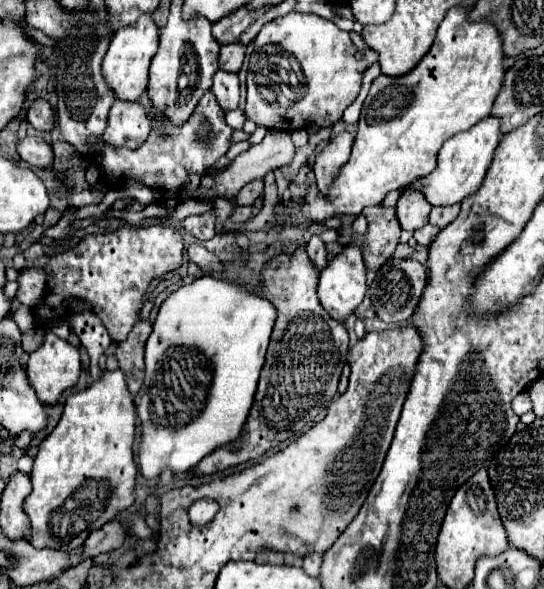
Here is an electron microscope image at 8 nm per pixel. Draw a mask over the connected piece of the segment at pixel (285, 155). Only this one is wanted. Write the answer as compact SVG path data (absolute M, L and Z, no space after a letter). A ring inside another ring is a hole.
M268 130L264 140L256 146L252 146L250 150L242 152L236 160L232 160L232 164L222 170L220 174L216 176L206 176L204 178L204 188L216 188L218 194L228 194L228 196L236 196L240 192L242 186L246 186L248 182L254 182L254 180L262 180L268 172L274 172L278 168L284 168L292 162L296 154L296 148L292 146L292 140L289 131L286 130Z

